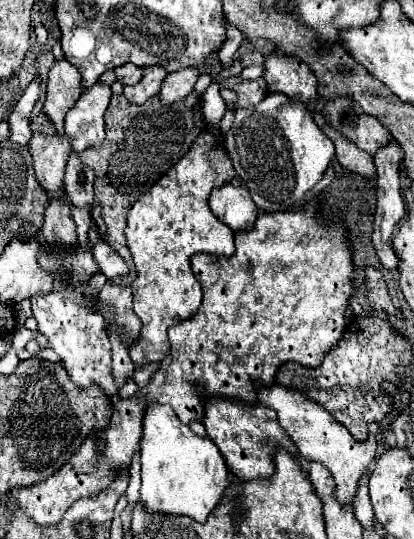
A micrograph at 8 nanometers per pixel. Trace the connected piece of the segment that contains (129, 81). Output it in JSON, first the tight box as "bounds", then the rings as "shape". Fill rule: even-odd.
{"bounds":[114,64,142,86],"shape":[[[124,64],[120,68],[114,70],[118,74],[118,80],[124,84],[124,86],[132,86],[132,84],[138,84],[140,82],[140,76],[142,76],[142,70],[134,64]]]}

